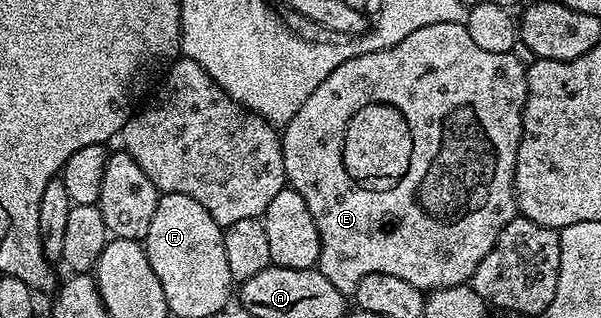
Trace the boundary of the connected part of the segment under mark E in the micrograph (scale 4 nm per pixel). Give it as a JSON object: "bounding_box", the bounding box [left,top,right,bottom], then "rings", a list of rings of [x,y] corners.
{"bounding_box":[280,23,527,293],"rings":[[[436,23],[435,25],[427,25],[423,29],[415,29],[415,33],[407,33],[407,37],[403,37],[398,43],[392,43],[389,47],[379,49],[377,52],[364,53],[363,56],[352,57],[350,60],[344,61],[343,65],[339,65],[331,73],[327,73],[327,77],[317,88],[311,93],[311,97],[307,97],[307,101],[303,101],[303,105],[299,105],[299,113],[295,113],[295,117],[291,117],[291,121],[285,124],[280,132],[281,148],[283,149],[283,169],[288,186],[299,193],[299,197],[303,197],[303,201],[307,201],[307,209],[311,209],[311,217],[315,217],[315,229],[319,231],[319,241],[321,248],[319,249],[319,257],[317,258],[316,268],[323,273],[323,277],[327,277],[327,281],[331,281],[331,285],[335,285],[335,289],[351,293],[359,285],[359,281],[363,277],[367,277],[371,273],[394,273],[398,270],[397,262],[401,259],[401,251],[413,251],[413,271],[414,276],[417,275],[441,275],[440,282],[445,285],[465,285],[472,280],[475,269],[479,269],[479,261],[483,261],[483,257],[487,257],[487,253],[491,253],[491,249],[495,245],[495,241],[499,237],[499,233],[503,233],[503,229],[513,219],[518,218],[517,210],[517,194],[513,191],[513,178],[515,177],[515,161],[517,160],[517,150],[519,149],[519,141],[521,140],[521,126],[523,125],[523,109],[525,108],[525,98],[527,97],[527,70],[526,64],[520,63],[513,53],[491,53],[488,46],[479,44],[473,40],[473,35],[469,32],[470,28],[464,23]]]}

